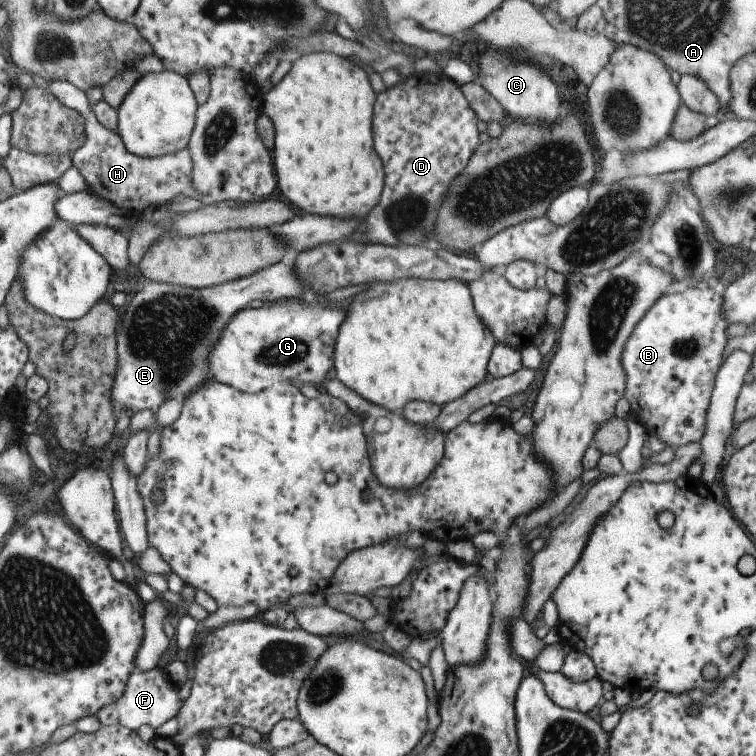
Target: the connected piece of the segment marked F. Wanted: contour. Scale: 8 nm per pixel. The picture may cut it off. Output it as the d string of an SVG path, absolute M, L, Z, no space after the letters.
M136 668L126 682L119 700L113 700L111 704L103 706L96 712L95 718L99 720L100 727L119 724L127 730L137 731L141 725L147 724L155 729L179 712L182 703L177 696L178 688L175 688L175 684L167 678L164 670L158 668L143 672Z

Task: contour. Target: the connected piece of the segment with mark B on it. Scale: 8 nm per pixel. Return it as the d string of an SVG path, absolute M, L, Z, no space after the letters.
M719 287L686 288L660 296L643 318L635 324L623 352L619 356L625 388L623 398L629 403L625 419L633 417L644 426L646 434L659 438L667 448L675 449L691 442L698 443L703 436L709 396L713 390L715 374L725 360L723 348L727 344L727 320L721 314L722 291Z

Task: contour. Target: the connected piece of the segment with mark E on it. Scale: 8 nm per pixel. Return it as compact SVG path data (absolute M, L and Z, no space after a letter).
M287 249L287 254L277 264L262 268L259 272L254 272L245 278L207 288L178 287L145 279L143 288L139 292L134 292L121 318L121 325L116 328L117 370L115 370L115 380L109 390L111 406L116 416L120 416L118 413L121 410L129 410L132 414L141 412L141 410L156 413L157 408L165 400L182 401L185 396L195 392L195 388L199 388L201 384L210 380L211 374L207 372L209 350L215 346L215 340L219 340L221 330L225 328L225 324L231 320L235 312L243 310L251 300L272 303L283 301L283 298L301 297L303 284L299 284L299 276L293 270L295 254L293 249Z

